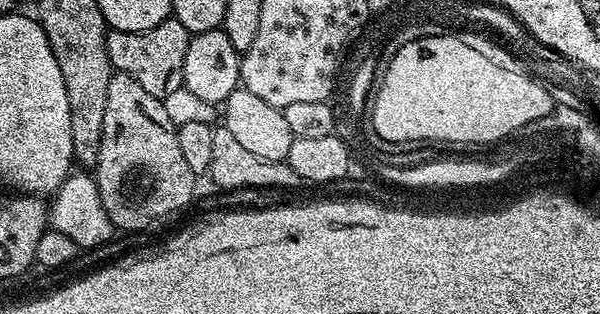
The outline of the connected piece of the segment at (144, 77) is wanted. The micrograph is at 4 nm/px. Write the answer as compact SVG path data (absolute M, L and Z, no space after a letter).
M174 16L146 32L122 32L109 29L106 38L106 52L110 64L117 74L130 76L138 80L150 96L168 100L171 94L184 90L184 69L186 68L186 48L190 35L186 28Z

